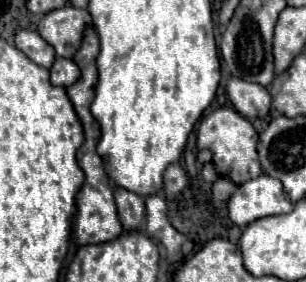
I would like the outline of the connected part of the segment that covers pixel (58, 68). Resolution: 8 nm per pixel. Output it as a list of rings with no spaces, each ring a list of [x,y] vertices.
[[[57,57],[51,67],[51,83],[57,87],[69,87],[81,77],[81,71],[73,59]]]

